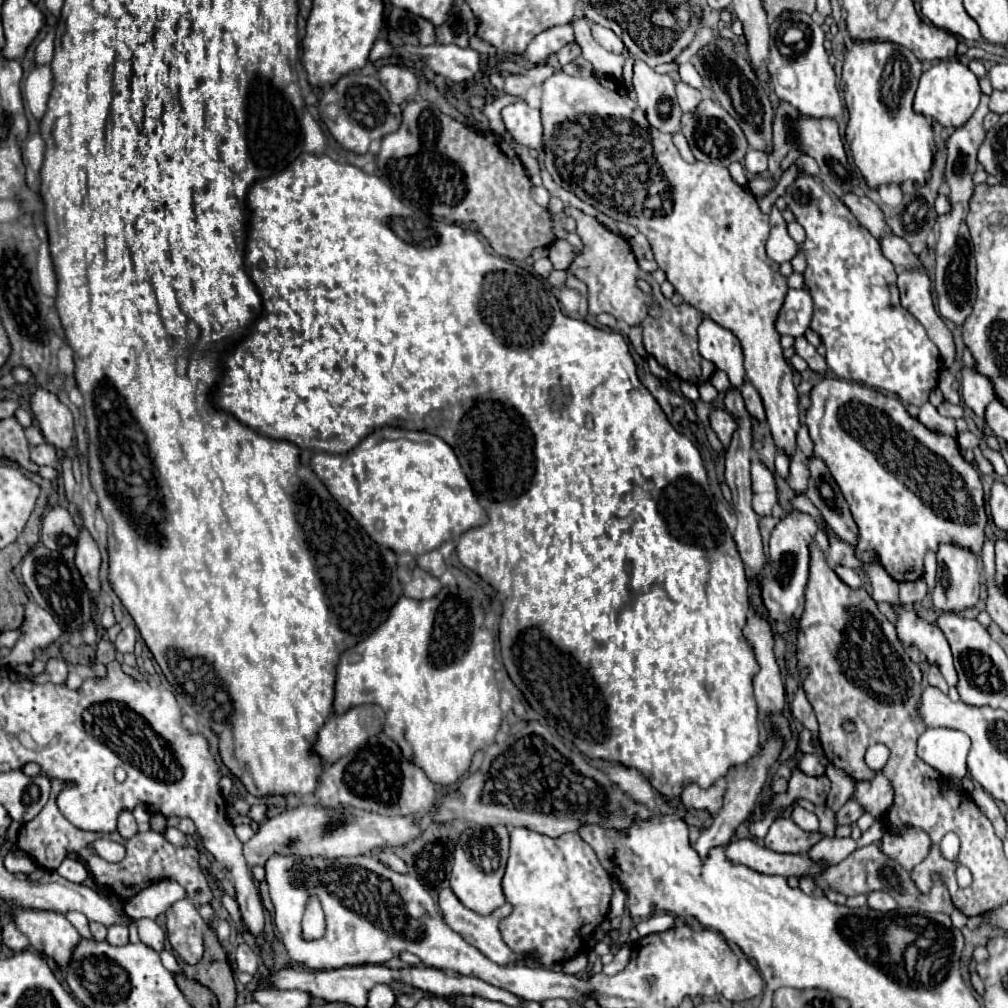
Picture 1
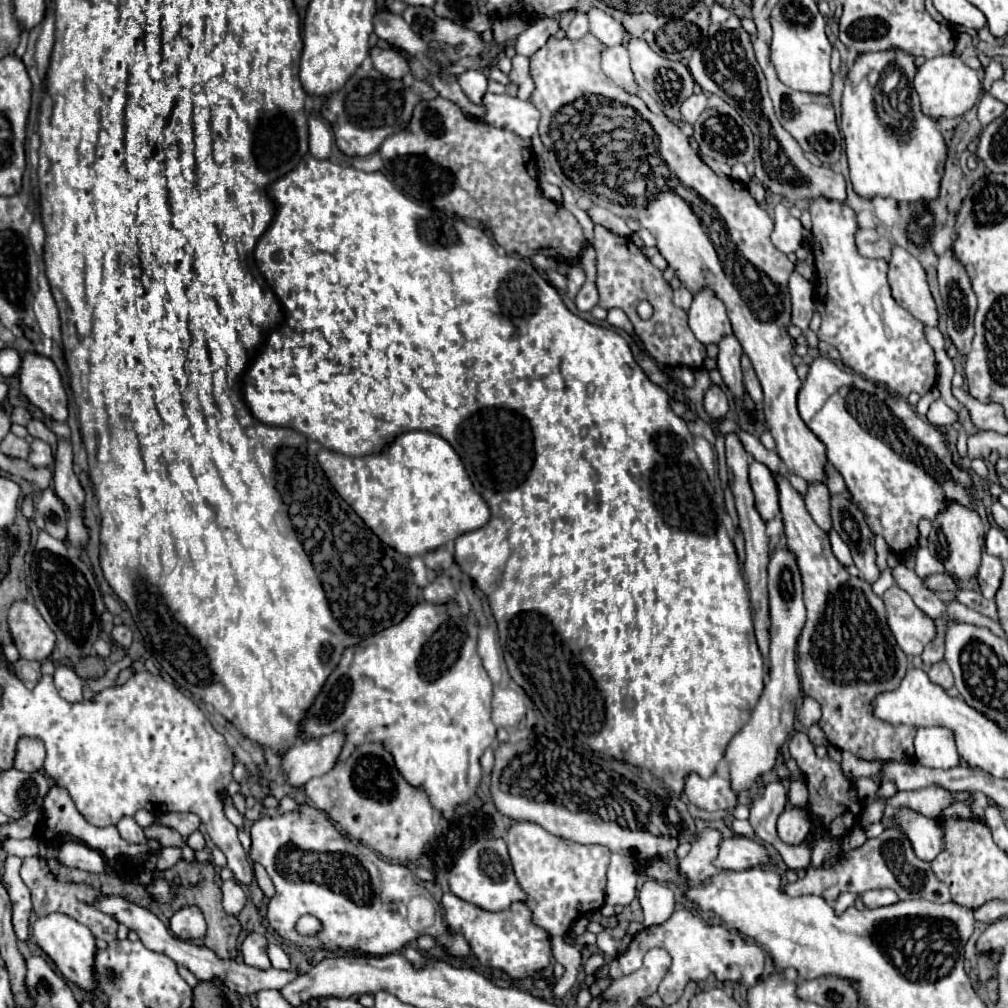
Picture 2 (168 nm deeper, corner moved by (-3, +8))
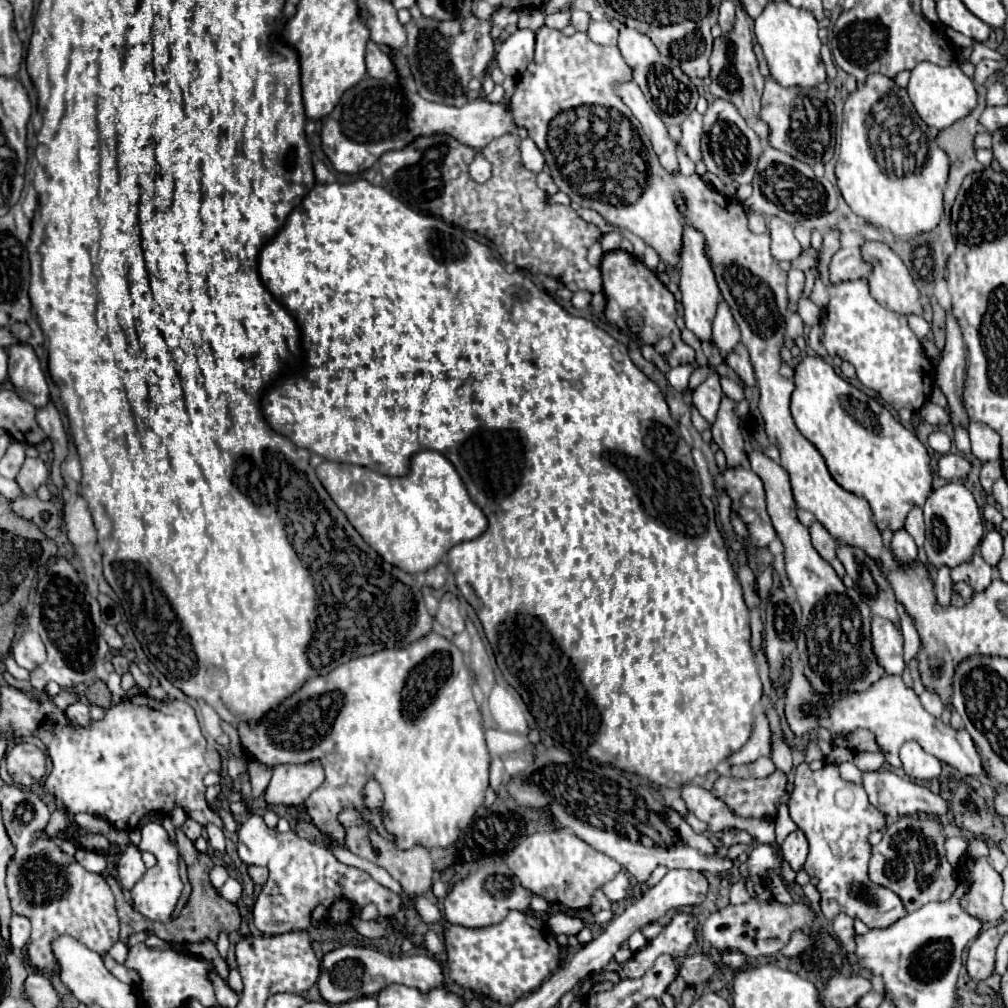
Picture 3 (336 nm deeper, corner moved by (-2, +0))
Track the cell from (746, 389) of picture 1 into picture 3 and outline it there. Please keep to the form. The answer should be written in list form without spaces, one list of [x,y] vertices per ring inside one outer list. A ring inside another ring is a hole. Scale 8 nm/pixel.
[[[738,344],[734,348],[734,352],[726,358],[726,364],[740,376],[740,380],[746,386],[754,386],[756,384],[754,370],[752,370],[752,364],[750,364],[750,358],[748,358],[748,350],[742,344]]]

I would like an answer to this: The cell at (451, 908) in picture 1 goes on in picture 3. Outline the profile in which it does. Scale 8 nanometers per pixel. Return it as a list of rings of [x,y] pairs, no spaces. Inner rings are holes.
[[[512,910],[500,924],[486,928],[466,928],[444,920],[444,940],[448,952],[448,970],[450,978],[480,994],[490,996],[502,1004],[514,1004],[520,996],[536,990],[546,976],[552,974],[560,964],[560,946],[544,926],[530,926],[524,912]]]

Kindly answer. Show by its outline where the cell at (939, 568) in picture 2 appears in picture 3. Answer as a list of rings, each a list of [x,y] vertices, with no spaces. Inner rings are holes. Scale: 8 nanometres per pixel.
[[[976,550],[974,552],[974,558],[970,564],[962,564],[962,566],[956,566],[952,570],[952,582],[966,582],[974,592],[982,592],[986,590],[986,586],[990,586],[992,582],[992,574],[994,574],[994,568],[980,556],[980,552]]]

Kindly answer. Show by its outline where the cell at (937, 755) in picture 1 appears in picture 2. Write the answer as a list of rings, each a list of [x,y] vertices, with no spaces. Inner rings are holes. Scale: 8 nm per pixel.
[[[919,728],[915,734],[915,760],[941,770],[959,766],[959,754],[951,732],[943,728]]]

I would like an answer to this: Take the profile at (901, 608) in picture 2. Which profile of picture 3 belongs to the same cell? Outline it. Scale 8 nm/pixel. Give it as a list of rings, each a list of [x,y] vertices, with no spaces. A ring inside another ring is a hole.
[[[874,616],[872,640],[874,640],[874,654],[878,656],[878,662],[886,670],[886,674],[902,674],[906,668],[902,630],[894,622]]]

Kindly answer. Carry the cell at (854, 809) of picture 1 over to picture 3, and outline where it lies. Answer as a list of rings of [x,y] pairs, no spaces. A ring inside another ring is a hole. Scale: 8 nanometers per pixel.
[[[844,762],[844,764],[840,764],[840,766],[838,766],[838,770],[840,770],[840,776],[842,776],[842,778],[846,778],[848,782],[862,784],[862,772],[860,772],[854,764]]]

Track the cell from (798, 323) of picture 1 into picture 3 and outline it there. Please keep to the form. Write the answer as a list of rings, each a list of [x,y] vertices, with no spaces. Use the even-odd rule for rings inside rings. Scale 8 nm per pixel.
[[[792,268],[788,272],[788,300],[792,306],[796,306],[796,302],[802,298],[804,294],[804,272]]]

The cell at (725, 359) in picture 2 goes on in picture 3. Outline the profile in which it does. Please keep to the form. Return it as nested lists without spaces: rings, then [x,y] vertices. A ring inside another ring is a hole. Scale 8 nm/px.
[[[720,302],[720,306],[718,306],[718,314],[716,314],[712,332],[714,332],[712,342],[720,350],[722,358],[726,360],[726,354],[730,354],[730,350],[734,350],[734,346],[738,346],[738,342],[740,342],[738,324],[734,322],[726,302]]]

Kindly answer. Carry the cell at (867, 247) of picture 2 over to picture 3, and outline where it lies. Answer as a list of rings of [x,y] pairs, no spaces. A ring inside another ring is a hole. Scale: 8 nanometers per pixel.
[[[842,248],[834,254],[830,262],[830,280],[842,282],[842,280],[856,280],[870,276],[870,266],[862,262],[860,248]]]

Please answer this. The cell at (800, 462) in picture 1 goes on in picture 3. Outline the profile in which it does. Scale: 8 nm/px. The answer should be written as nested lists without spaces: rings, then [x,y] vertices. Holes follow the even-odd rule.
[[[816,520],[816,522],[812,522],[812,526],[810,526],[810,536],[812,536],[812,544],[814,544],[814,548],[818,550],[818,554],[820,554],[824,560],[832,562],[832,558],[836,556],[836,540],[832,538],[832,534]]]

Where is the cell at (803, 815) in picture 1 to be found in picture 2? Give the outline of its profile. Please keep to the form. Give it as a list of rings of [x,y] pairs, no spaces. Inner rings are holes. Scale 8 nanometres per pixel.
[[[791,778],[791,786],[789,786],[789,802],[797,808],[807,810],[807,786],[803,780],[793,780]]]

